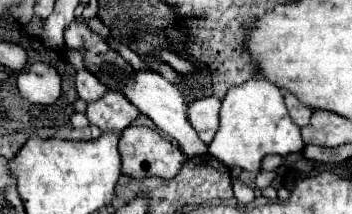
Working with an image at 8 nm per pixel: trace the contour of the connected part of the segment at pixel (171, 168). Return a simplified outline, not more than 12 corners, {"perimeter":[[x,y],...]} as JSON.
{"perimeter":[[149,127],[119,139],[121,171],[171,179],[189,159]]}

